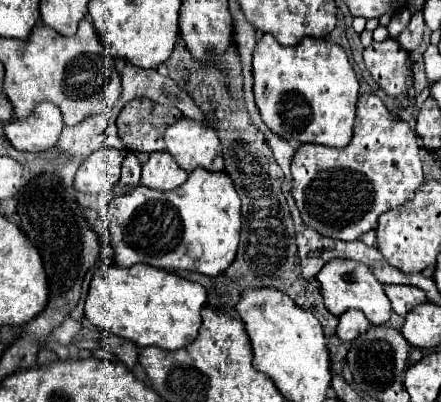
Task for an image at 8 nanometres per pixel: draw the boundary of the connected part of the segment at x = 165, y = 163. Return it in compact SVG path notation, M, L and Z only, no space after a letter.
M154 153L142 165L140 185L158 189L158 191L170 191L180 187L186 179L188 179L188 173L178 167L178 163L172 159L170 153Z

